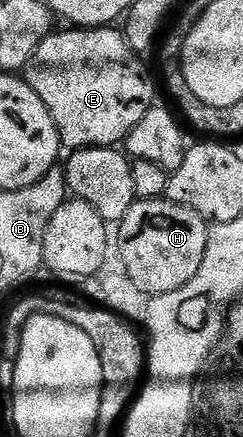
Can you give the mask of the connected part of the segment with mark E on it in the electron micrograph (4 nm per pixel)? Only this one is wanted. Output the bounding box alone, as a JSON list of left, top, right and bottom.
[24,28,155,151]

